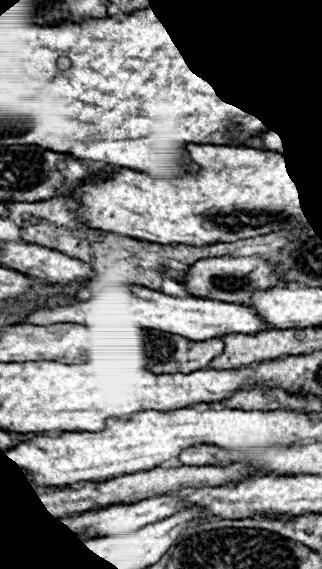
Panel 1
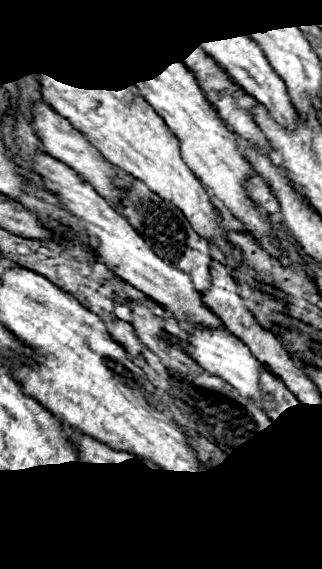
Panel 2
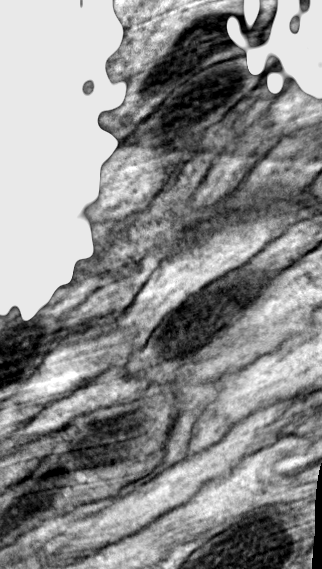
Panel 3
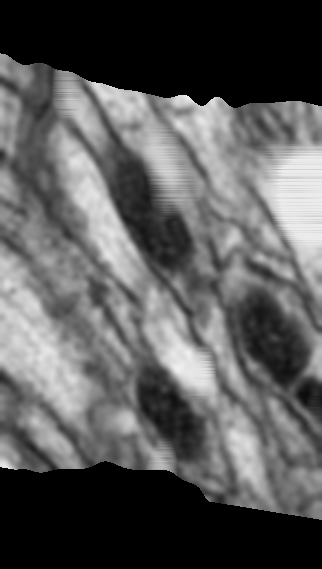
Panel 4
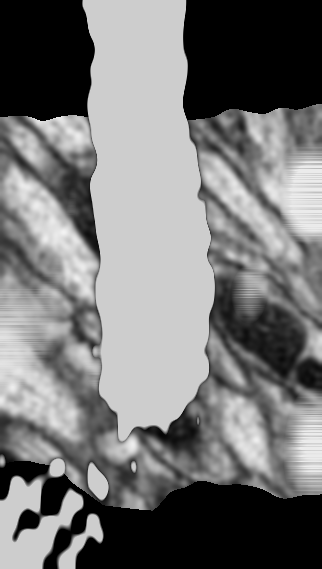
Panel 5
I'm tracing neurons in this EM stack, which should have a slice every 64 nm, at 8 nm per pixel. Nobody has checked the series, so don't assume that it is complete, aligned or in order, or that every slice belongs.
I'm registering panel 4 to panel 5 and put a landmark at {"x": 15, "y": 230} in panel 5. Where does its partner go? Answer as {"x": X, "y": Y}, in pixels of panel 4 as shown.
{"x": 48, "y": 182}

